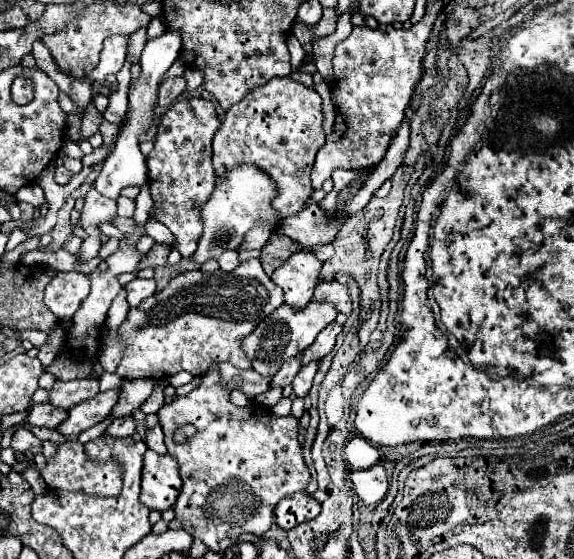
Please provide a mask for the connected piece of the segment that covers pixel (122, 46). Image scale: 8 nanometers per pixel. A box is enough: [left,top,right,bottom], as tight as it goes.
[87,34,129,82]

